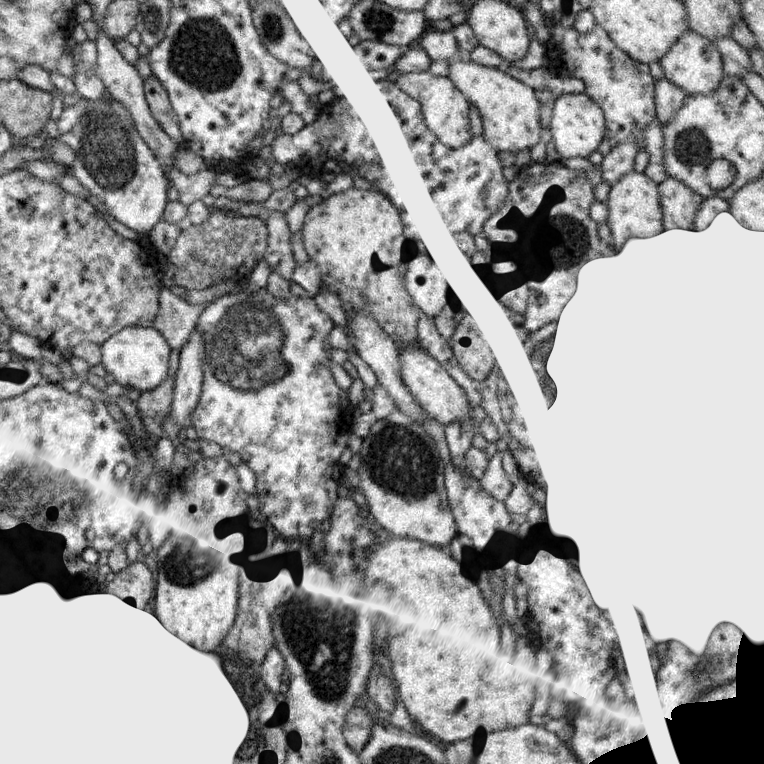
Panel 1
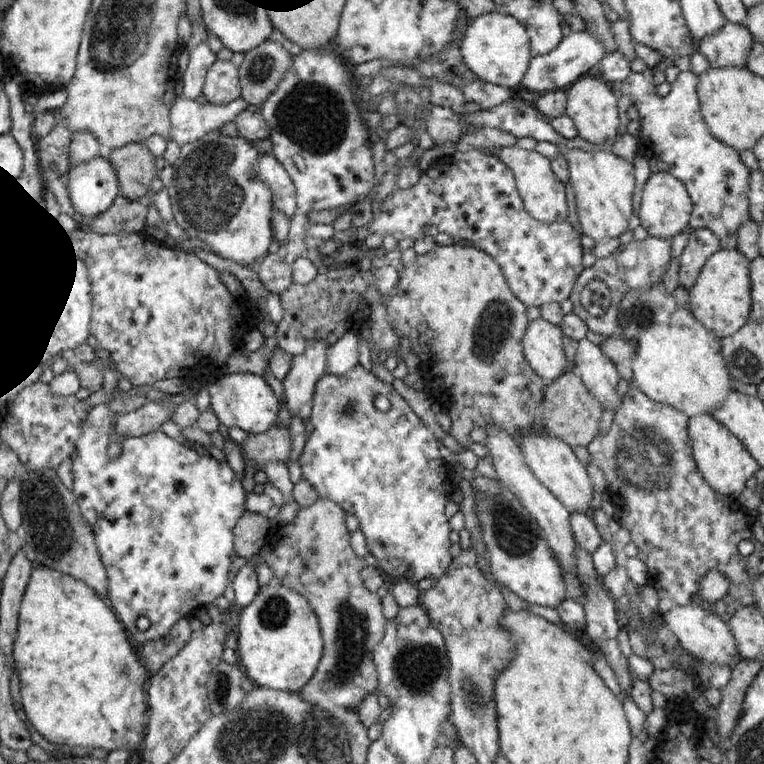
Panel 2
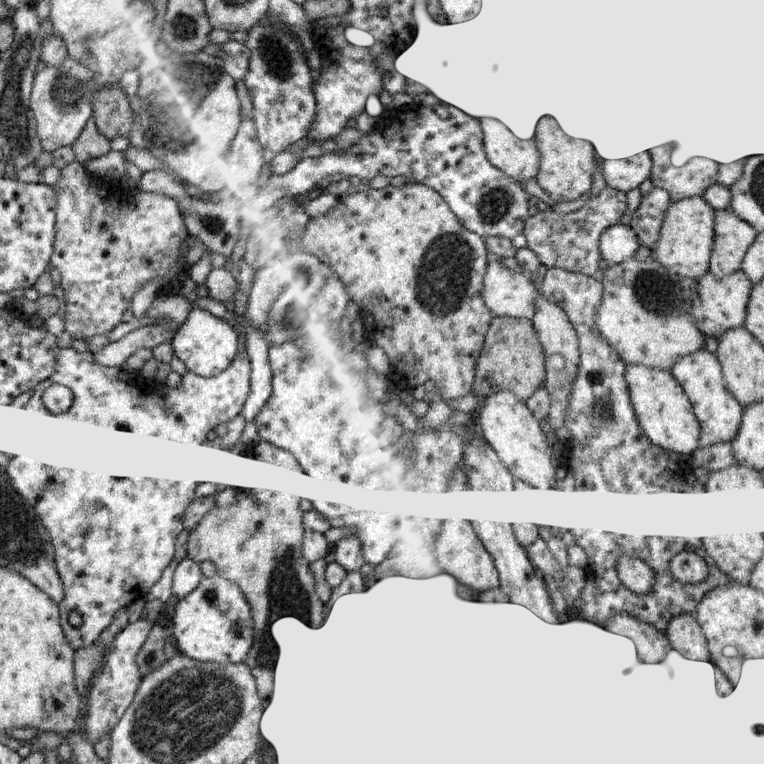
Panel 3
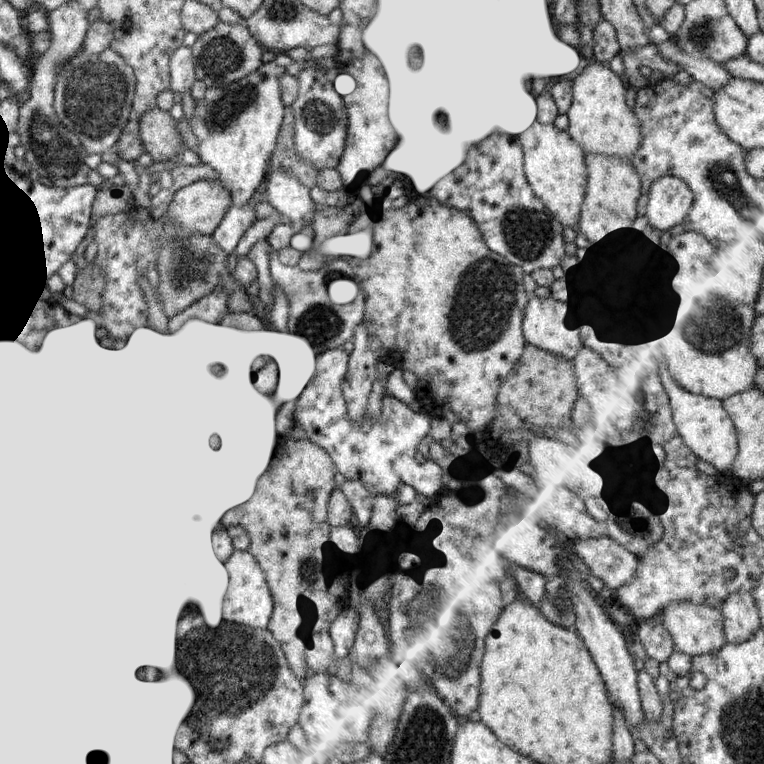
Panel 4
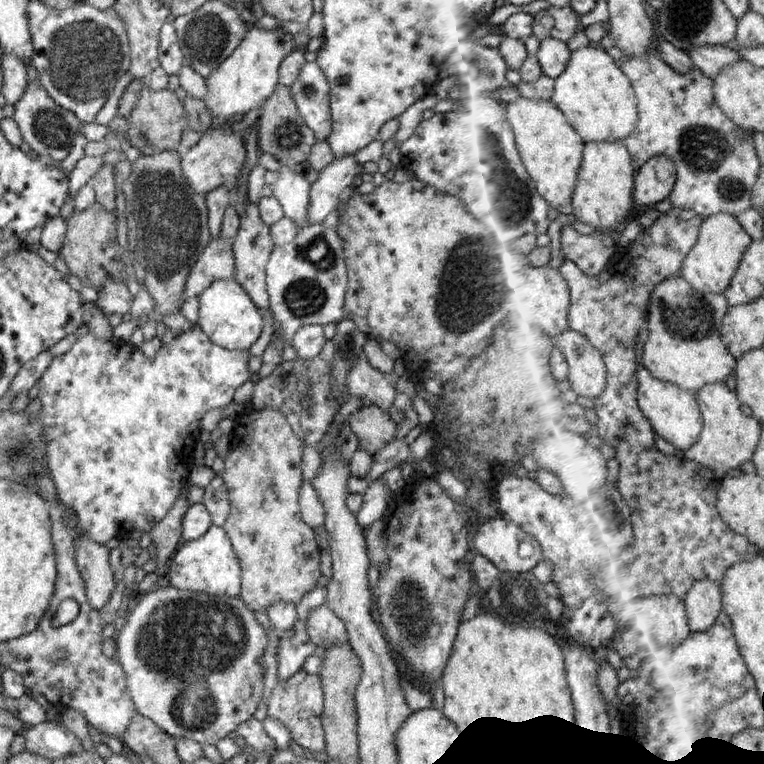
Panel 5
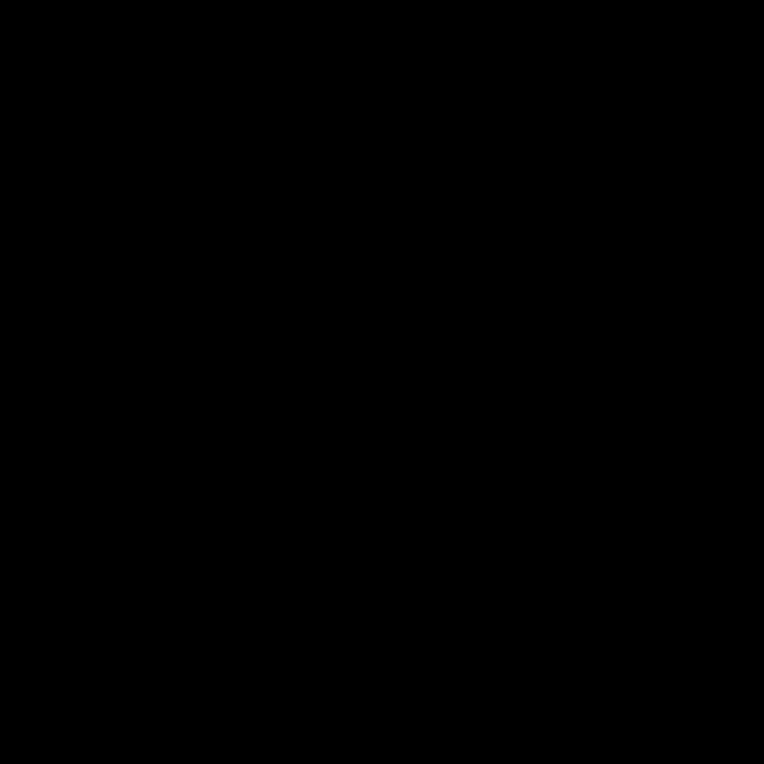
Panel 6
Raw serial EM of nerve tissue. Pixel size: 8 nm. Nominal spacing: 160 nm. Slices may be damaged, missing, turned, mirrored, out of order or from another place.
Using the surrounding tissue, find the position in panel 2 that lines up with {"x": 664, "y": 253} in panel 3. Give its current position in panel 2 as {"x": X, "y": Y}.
{"x": 710, "y": 315}

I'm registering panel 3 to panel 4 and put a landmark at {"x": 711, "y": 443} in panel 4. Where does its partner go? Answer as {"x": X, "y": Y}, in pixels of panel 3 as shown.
{"x": 665, "y": 431}

